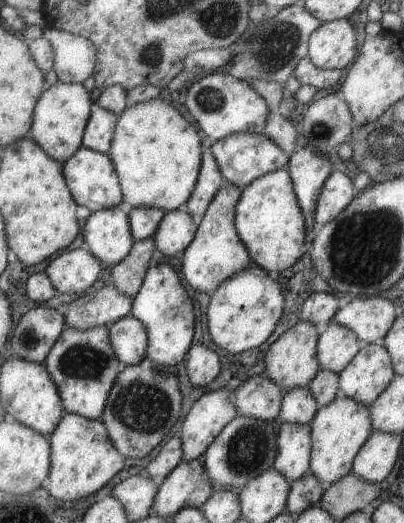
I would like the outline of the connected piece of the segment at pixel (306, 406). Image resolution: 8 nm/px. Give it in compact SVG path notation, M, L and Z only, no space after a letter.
M307 387L292 388L281 399L279 417L284 422L306 424L314 417L316 410L316 400Z

